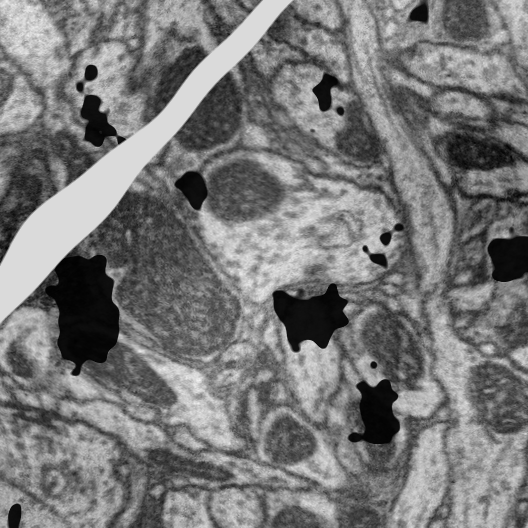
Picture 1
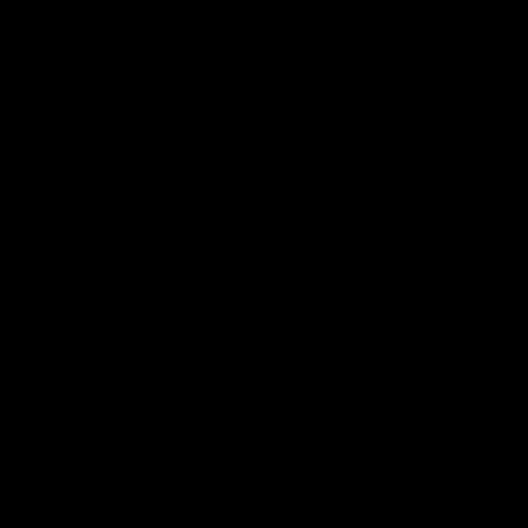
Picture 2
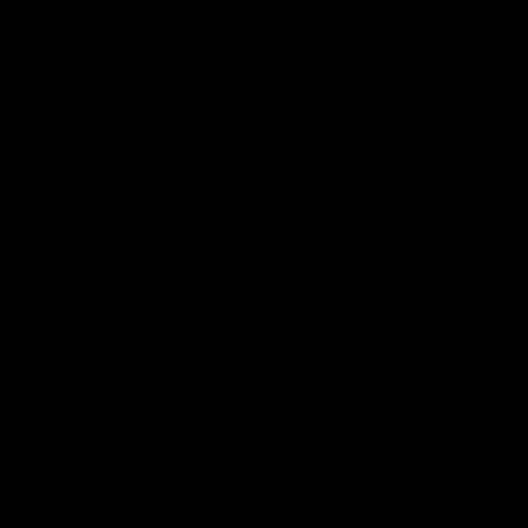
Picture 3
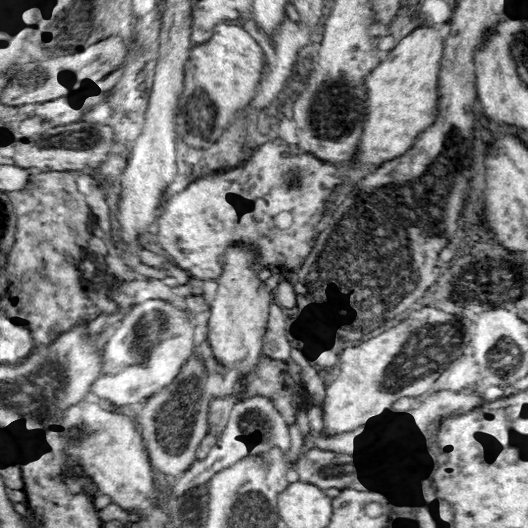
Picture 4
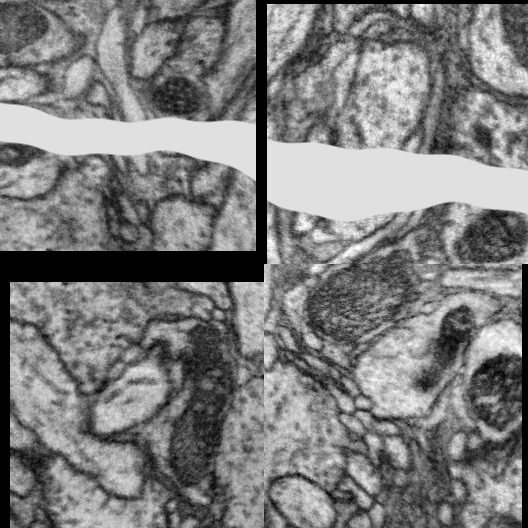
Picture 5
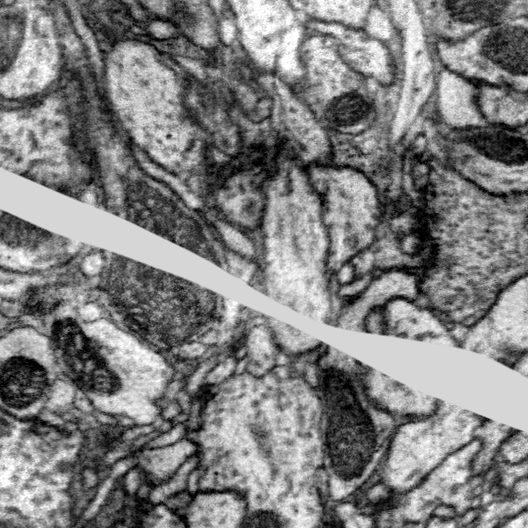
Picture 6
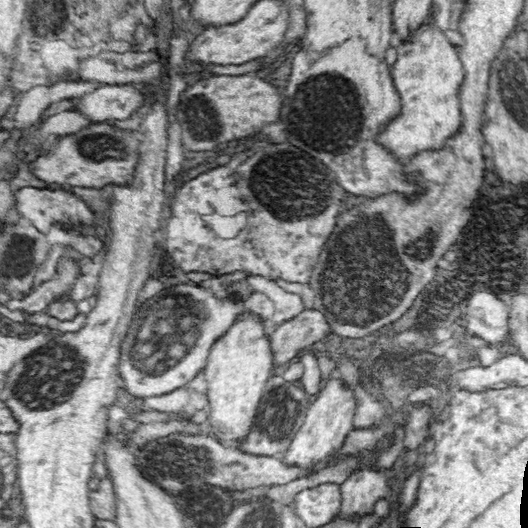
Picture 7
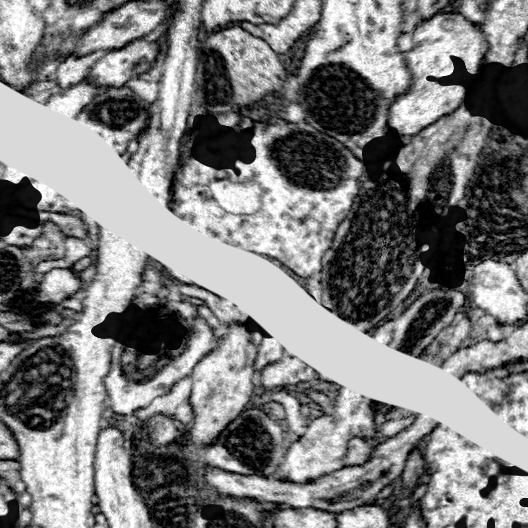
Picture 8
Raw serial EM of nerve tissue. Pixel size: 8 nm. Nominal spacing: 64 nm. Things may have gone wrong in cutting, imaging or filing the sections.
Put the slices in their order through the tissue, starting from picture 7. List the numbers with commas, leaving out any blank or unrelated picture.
7, 8, 1, 4, 6, 5

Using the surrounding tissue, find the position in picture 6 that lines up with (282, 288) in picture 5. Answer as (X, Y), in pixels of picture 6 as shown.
(250, 251)

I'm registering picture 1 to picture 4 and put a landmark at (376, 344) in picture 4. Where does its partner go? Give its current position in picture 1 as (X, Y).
(170, 363)

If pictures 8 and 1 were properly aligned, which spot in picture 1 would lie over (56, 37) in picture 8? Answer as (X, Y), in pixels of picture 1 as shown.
(499, 66)

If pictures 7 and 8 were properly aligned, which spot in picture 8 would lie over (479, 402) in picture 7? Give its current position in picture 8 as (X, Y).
(493, 385)

